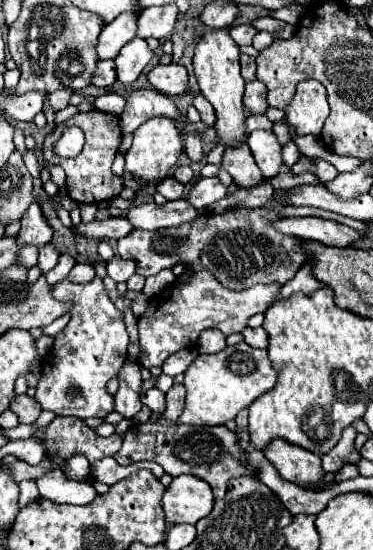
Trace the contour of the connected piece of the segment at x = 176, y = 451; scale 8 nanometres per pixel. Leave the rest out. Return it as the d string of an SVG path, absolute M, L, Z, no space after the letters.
M159 417L157 421L133 423L129 431L123 435L123 447L117 451L115 461L121 465L131 465L137 461L155 461L159 463L167 475L177 477L183 473L195 475L207 481L213 489L215 499L221 499L227 491L231 477L255 475L255 471L243 459L243 451L237 447L237 435L227 427L191 427L181 425L177 421L169 423L169 417Z

